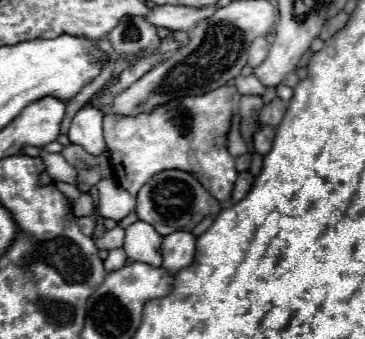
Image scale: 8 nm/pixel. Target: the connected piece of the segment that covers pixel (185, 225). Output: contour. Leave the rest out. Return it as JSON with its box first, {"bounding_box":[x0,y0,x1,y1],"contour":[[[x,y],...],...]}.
{"bounding_box":[137,170,221,236],"contour":[[[165,170],[155,174],[137,194],[137,218],[153,224],[153,228],[163,236],[169,236],[177,230],[191,230],[199,222],[199,214],[205,218],[219,212],[221,204],[215,204],[213,196],[191,174],[181,170]]]}

